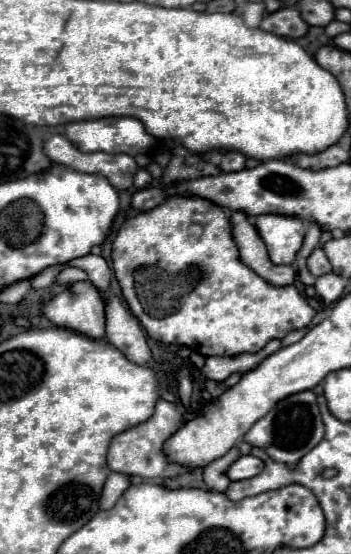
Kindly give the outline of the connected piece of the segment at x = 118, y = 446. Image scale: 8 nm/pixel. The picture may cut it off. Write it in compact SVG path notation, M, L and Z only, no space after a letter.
M159 400L157 406L155 406L155 414L135 426L135 428L129 428L121 434L117 434L113 440L111 440L111 446L109 446L109 452L107 452L107 464L113 472L121 472L121 474L127 474L127 476L141 476L141 478L147 478L147 480L167 480L167 478L175 478L179 474L185 474L189 472L187 466L181 466L177 462L171 462L165 454L165 440L171 438L183 424L183 416L181 412L177 410L175 404L171 402L165 402L165 400Z

